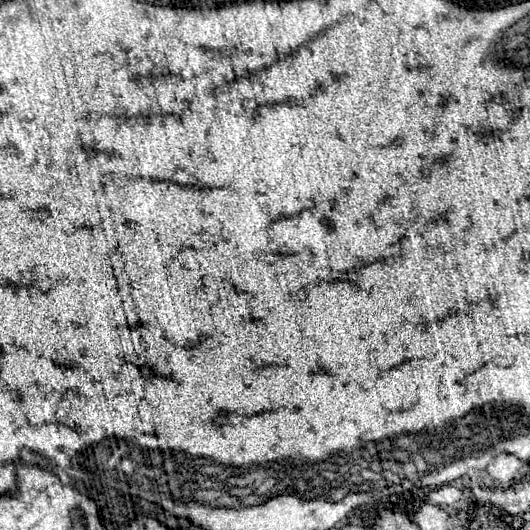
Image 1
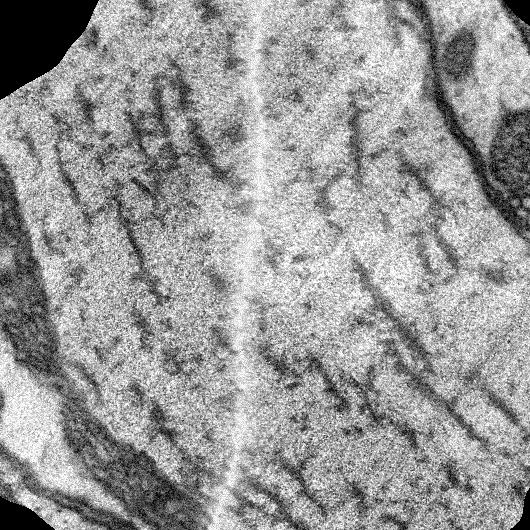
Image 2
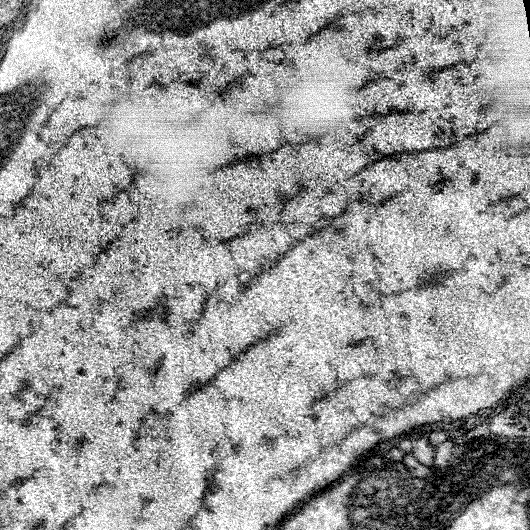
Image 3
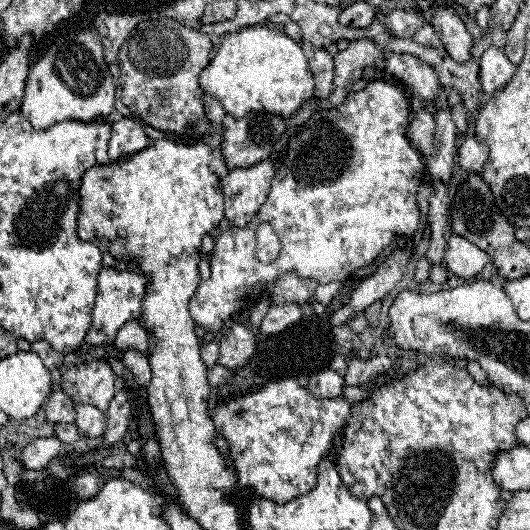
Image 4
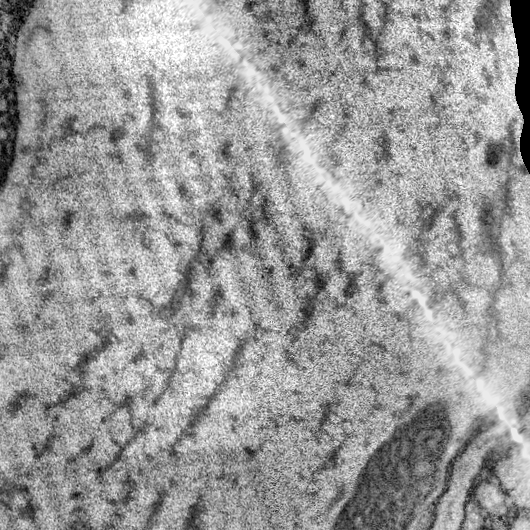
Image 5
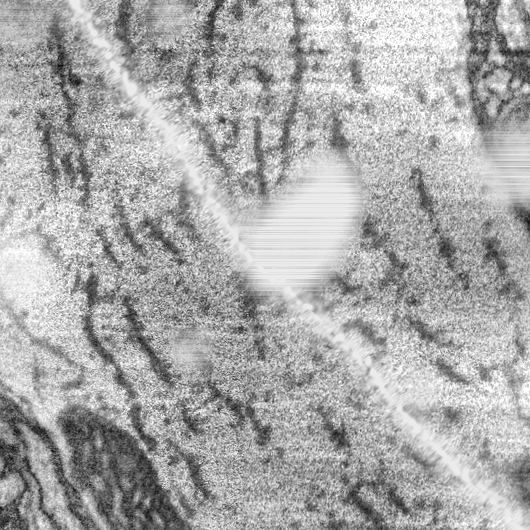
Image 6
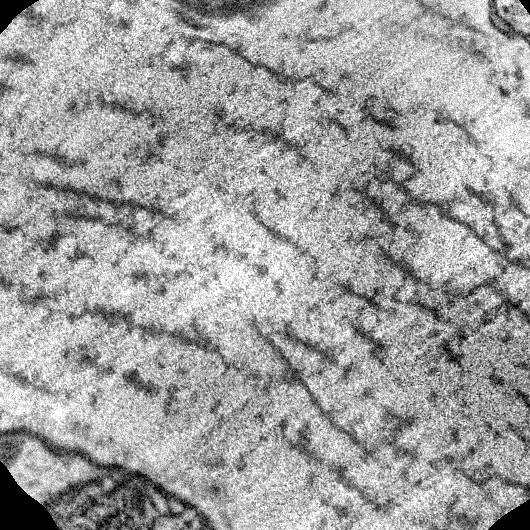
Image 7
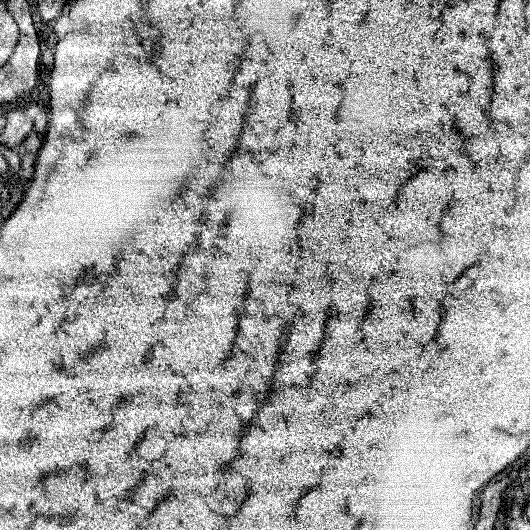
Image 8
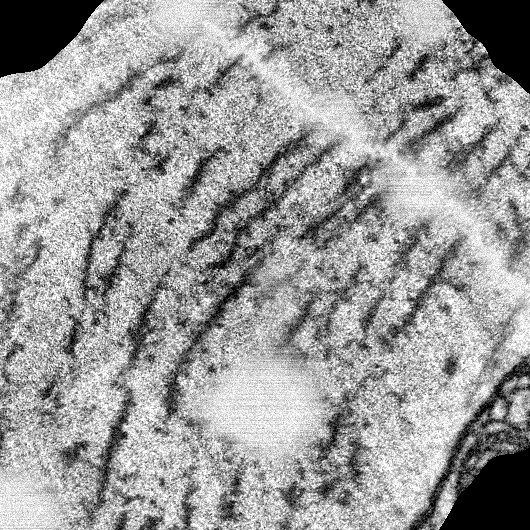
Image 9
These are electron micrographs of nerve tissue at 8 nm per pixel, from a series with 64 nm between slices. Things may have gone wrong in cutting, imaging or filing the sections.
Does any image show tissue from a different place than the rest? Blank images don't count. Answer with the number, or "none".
4

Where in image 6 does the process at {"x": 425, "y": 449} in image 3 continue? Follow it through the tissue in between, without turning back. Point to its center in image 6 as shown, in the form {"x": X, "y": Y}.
{"x": 498, "y": 82}

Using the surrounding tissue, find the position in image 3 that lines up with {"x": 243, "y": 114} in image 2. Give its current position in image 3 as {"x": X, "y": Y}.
{"x": 119, "y": 388}

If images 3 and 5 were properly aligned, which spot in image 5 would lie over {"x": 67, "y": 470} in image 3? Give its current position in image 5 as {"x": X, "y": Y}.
{"x": 76, "y": 463}

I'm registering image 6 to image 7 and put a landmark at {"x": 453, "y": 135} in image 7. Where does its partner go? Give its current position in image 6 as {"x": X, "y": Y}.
{"x": 44, "y": 204}

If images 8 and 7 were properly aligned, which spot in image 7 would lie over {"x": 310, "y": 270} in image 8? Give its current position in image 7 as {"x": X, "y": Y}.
{"x": 297, "y": 231}

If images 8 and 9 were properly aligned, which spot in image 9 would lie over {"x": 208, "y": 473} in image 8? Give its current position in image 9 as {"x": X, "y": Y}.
{"x": 127, "y": 436}

